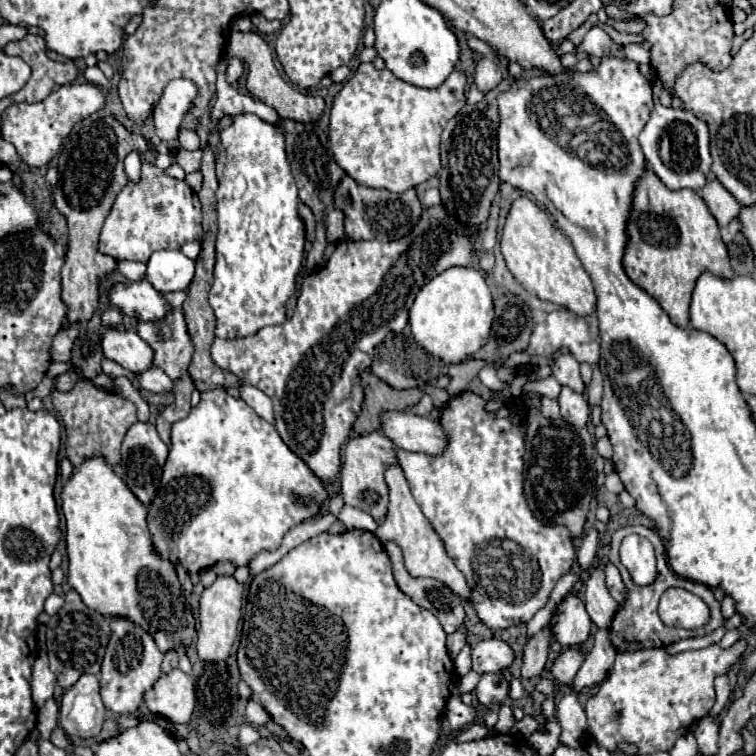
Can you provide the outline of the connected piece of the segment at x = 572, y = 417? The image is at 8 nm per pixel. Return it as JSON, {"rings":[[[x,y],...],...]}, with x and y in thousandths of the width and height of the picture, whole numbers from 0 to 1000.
{"rings":[[[743,512],[738,533],[741,533],[741,549],[759,565],[772,565],[780,557],[780,536],[770,520],[757,517],[754,512]]]}

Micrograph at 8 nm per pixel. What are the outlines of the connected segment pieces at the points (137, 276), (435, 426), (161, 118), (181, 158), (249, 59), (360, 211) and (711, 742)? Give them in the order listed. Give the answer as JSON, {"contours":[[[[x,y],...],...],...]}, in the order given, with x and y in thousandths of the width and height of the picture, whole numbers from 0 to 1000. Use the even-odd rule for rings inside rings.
{"contours":[[[[159,345],[156,358],[172,372],[188,372],[193,361],[193,351],[185,345]]],[[[505,544],[503,562],[508,575],[526,594],[577,602],[587,597],[590,578],[579,557],[548,549],[545,544]]],[[[228,104],[217,118],[214,131],[204,142],[201,171],[214,187],[235,181],[235,165],[243,160],[246,147],[262,128],[262,115],[251,104]]],[[[238,197],[235,205],[233,205],[233,216],[235,216],[246,229],[262,226],[262,224],[265,224],[265,210],[267,210],[267,202],[265,202],[265,200]]],[[[310,41],[302,49],[302,60],[299,67],[307,75],[315,75],[323,81],[325,86],[325,118],[344,134],[349,134],[352,139],[362,142],[373,157],[389,157],[389,160],[421,160],[426,147],[429,147],[429,134],[423,126],[402,126],[394,118],[384,115],[368,97],[368,91],[362,89],[360,81],[360,67],[354,62],[354,57],[336,41],[320,44],[320,41]]],[[[455,234],[444,250],[444,266],[442,271],[455,279],[458,290],[458,313],[463,319],[479,319],[479,316],[503,316],[503,319],[521,319],[537,313],[553,295],[558,284],[558,269],[548,250],[540,250],[534,255],[516,255],[511,250],[489,250],[481,245],[474,245],[466,239],[466,234]]],[[[931,948],[923,954],[918,964],[918,975],[923,983],[926,999],[944,999],[950,993],[950,970],[952,970],[952,959],[947,951]]]]}

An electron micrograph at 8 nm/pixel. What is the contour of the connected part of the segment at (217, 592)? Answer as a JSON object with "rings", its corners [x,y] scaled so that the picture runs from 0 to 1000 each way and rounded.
{"rings":[[[288,763],[278,776],[270,779],[265,790],[265,829],[259,858],[267,874],[291,874],[304,866],[307,851],[315,837],[317,821],[317,800],[320,800],[320,774],[310,763]]]}

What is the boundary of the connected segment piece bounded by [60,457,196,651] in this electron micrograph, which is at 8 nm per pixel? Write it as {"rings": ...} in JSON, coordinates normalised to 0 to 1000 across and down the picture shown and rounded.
{"rings":[[[116,604],[111,607],[111,612],[106,618],[101,618],[93,628],[93,634],[87,636],[87,642],[82,644],[82,679],[85,679],[85,687],[87,687],[87,721],[90,721],[90,739],[93,739],[93,747],[90,747],[90,771],[95,779],[101,779],[108,790],[108,795],[119,803],[119,806],[127,806],[130,811],[138,811],[138,813],[167,813],[169,819],[180,821],[183,827],[188,827],[190,832],[196,832],[196,837],[201,837],[201,843],[206,845],[212,861],[222,861],[228,858],[228,853],[233,853],[233,848],[241,851],[241,858],[257,845],[259,840],[259,819],[254,813],[254,806],[251,806],[251,798],[241,790],[241,779],[235,774],[235,763],[233,763],[233,755],[228,750],[225,742],[217,742],[204,726],[201,726],[201,713],[196,710],[196,694],[193,694],[193,671],[183,663],[183,657],[169,647],[169,642],[151,626],[148,615],[140,612],[138,604]]]}

